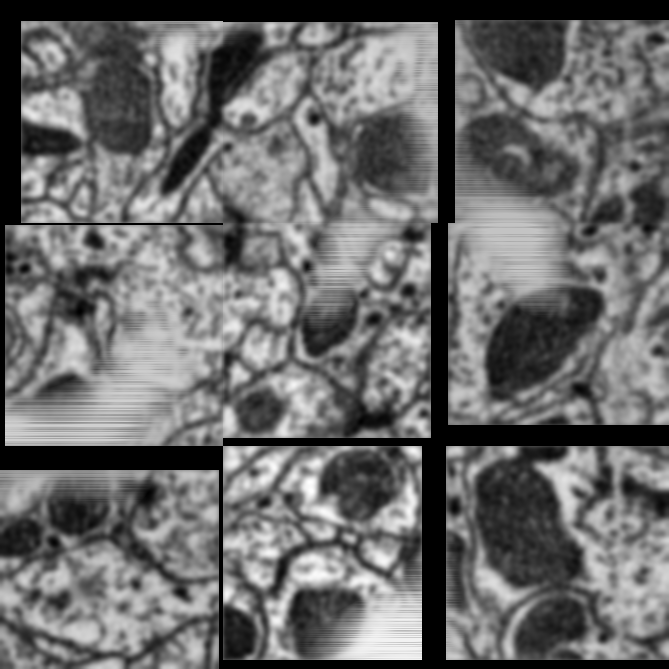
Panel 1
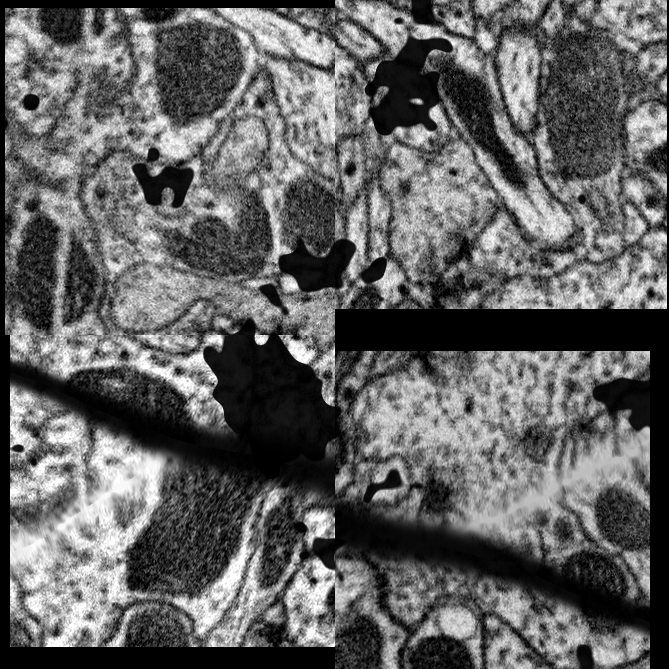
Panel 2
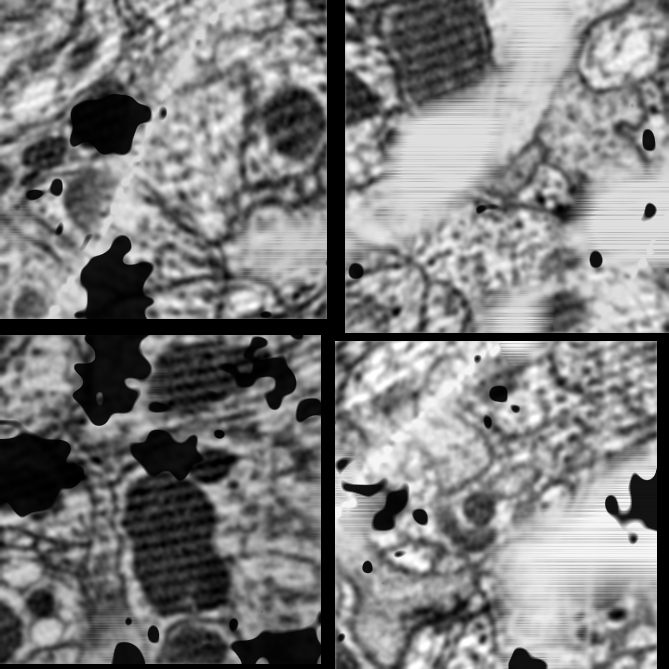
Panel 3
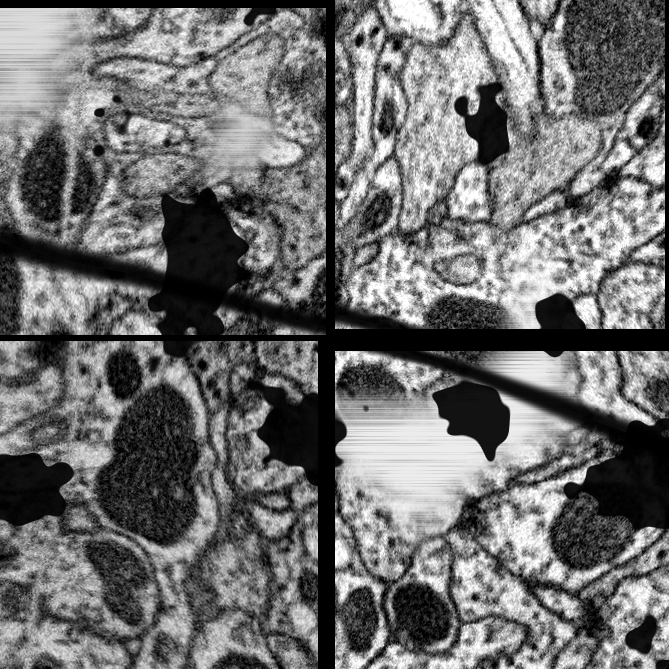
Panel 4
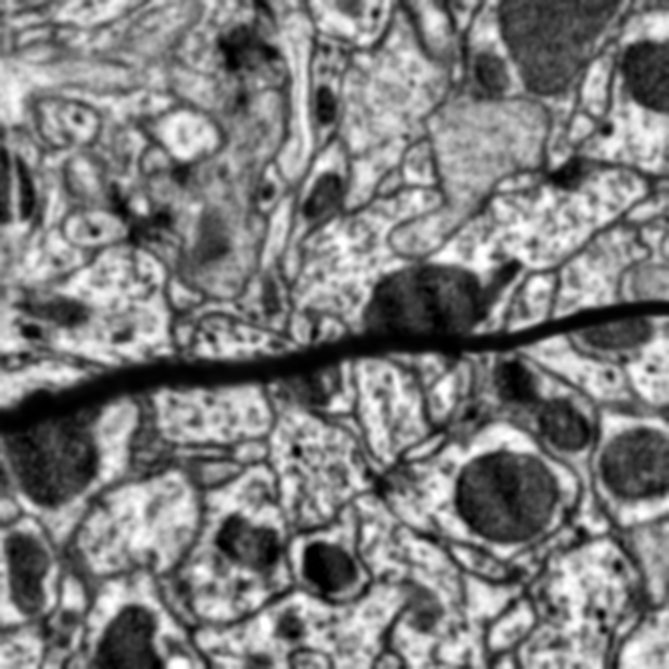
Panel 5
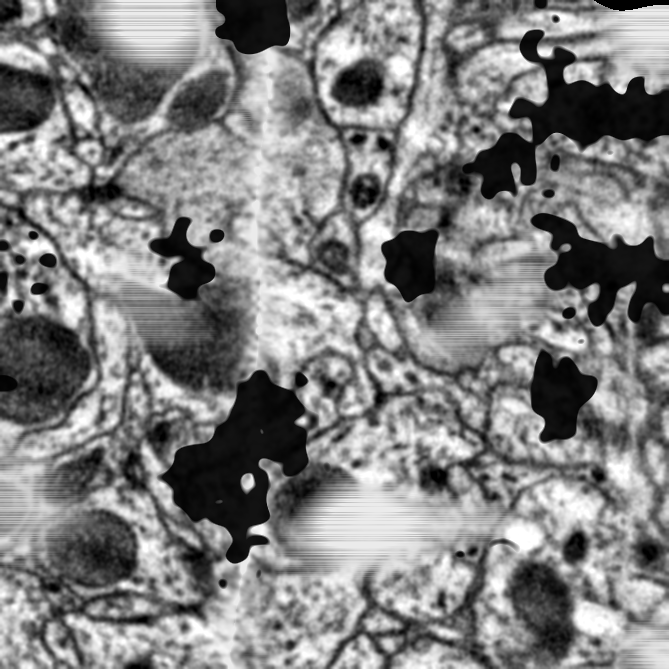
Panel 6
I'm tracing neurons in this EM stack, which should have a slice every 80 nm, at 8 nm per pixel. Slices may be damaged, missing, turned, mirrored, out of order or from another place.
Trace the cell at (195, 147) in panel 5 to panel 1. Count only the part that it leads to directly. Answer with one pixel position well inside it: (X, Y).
(392, 210)

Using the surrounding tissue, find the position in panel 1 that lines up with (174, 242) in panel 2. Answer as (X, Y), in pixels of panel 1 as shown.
(537, 180)

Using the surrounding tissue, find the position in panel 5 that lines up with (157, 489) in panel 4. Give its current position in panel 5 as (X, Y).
(59, 448)

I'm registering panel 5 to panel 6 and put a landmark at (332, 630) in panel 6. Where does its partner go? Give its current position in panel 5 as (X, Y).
(284, 465)

